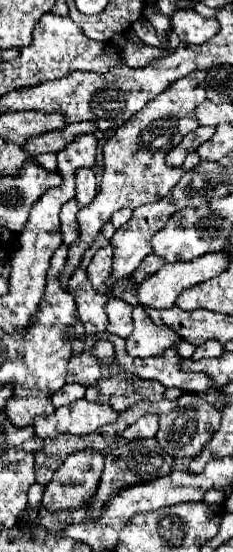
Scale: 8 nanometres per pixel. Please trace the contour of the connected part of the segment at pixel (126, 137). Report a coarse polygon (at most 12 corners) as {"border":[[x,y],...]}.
{"border":[[174,81],[104,145],[96,199],[78,211],[62,287],[112,213],[166,197],[166,153],[198,127],[206,95]]}

